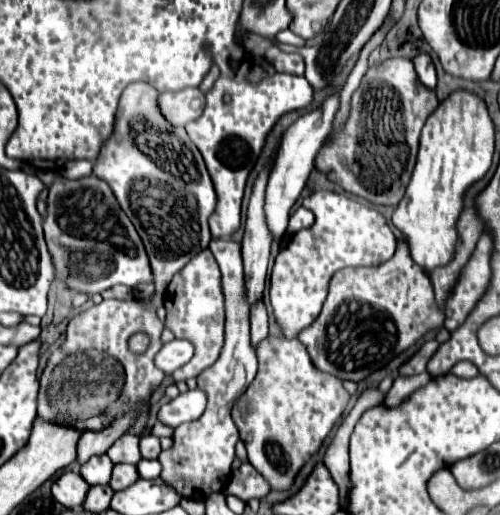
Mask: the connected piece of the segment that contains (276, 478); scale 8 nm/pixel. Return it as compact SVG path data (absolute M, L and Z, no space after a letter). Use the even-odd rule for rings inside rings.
M265 337L257 345L257 357L259 357L259 371L257 377L251 381L247 391L235 401L231 417L239 429L241 441L247 447L247 459L249 463L269 481L271 489L287 491L293 485L293 479L297 471L303 467L303 463L317 453L323 439L333 429L335 421L345 411L345 405L349 401L349 393L343 389L341 379L335 375L319 371L309 355L305 353L305 347L297 339L285 339L285 337Z

